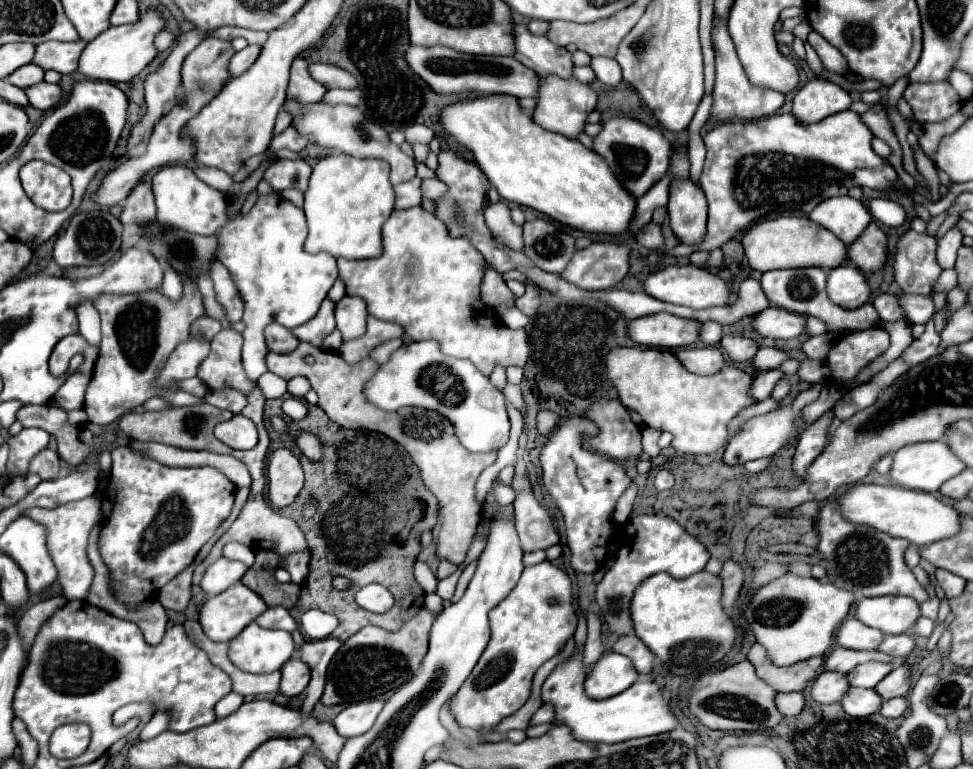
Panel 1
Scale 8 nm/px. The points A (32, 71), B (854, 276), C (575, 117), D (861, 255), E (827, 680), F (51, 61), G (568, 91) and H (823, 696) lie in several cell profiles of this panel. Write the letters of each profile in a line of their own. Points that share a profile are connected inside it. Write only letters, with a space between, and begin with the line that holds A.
A
B
C G
D
E H
F

